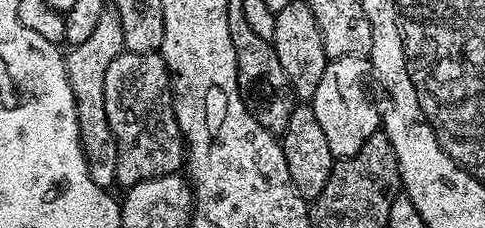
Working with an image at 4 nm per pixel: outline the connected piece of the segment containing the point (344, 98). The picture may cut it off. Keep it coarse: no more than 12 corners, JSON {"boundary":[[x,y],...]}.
{"boundary":[[329,59],[312,105],[336,160],[380,130],[368,62]]}

